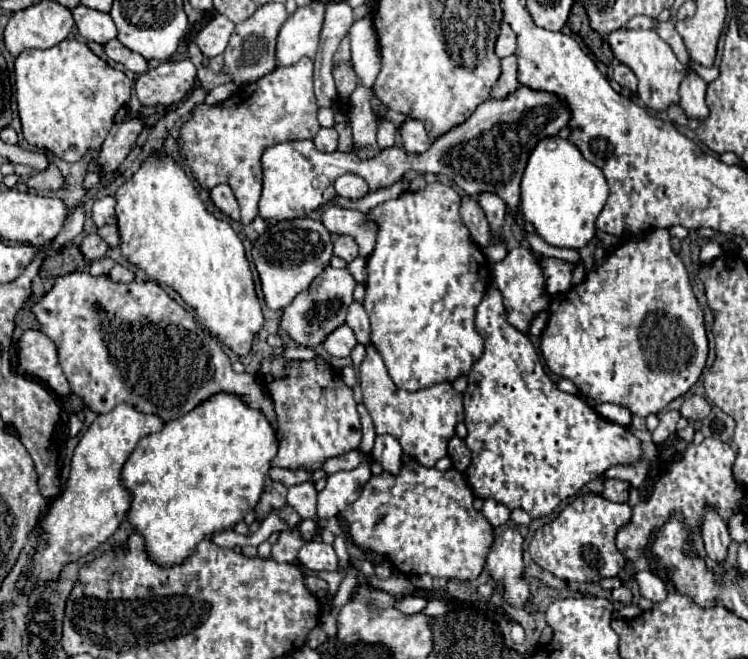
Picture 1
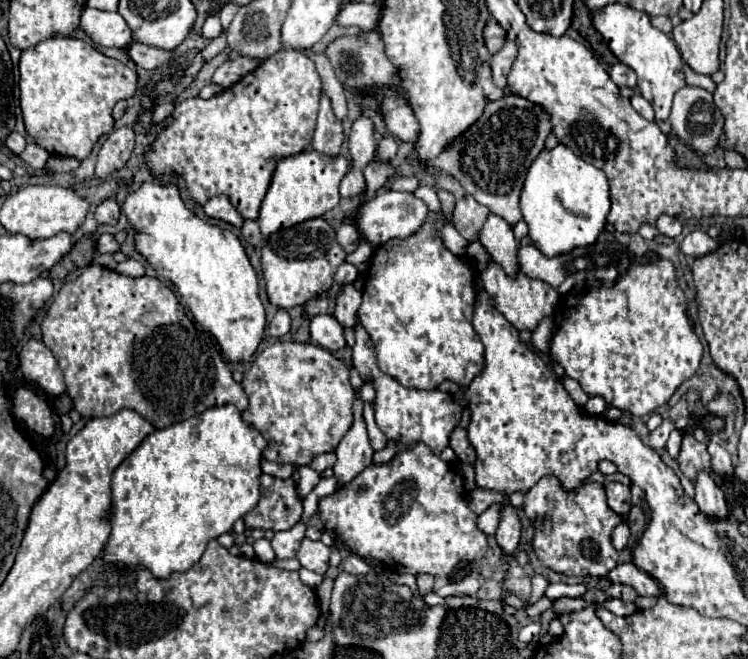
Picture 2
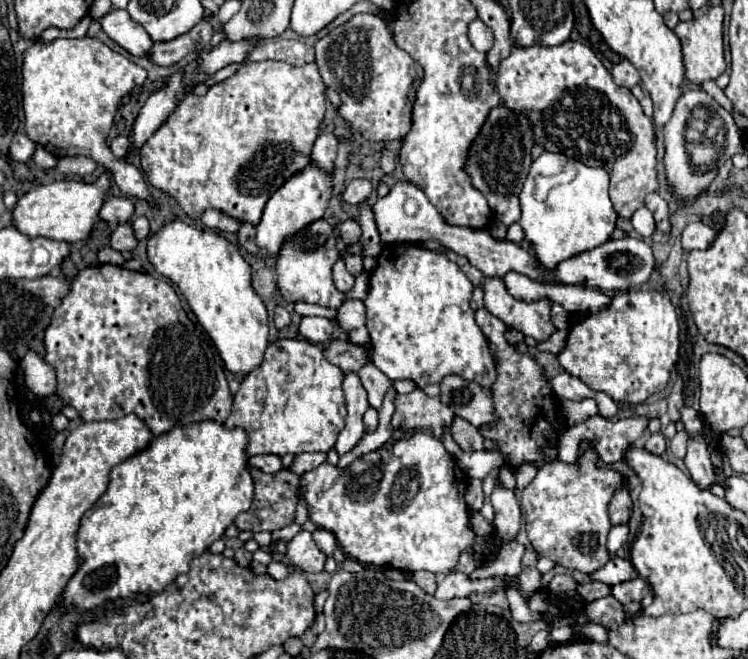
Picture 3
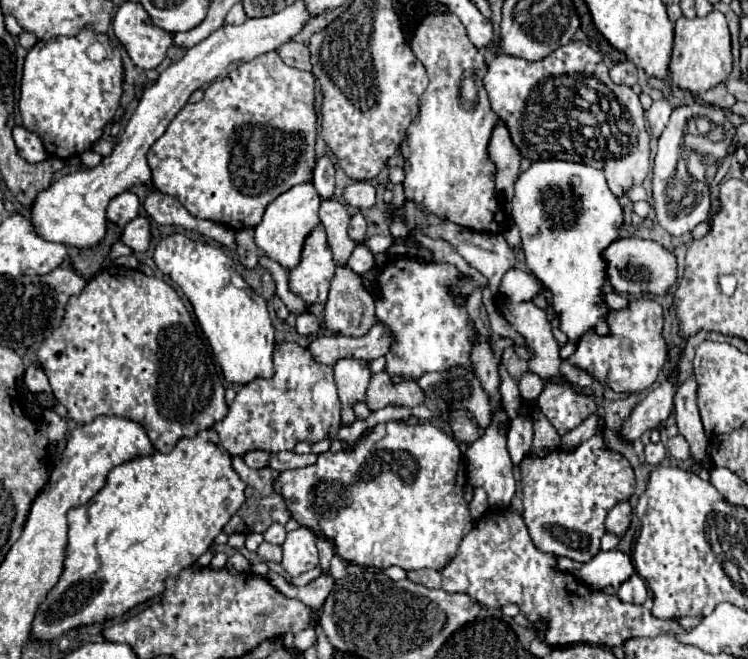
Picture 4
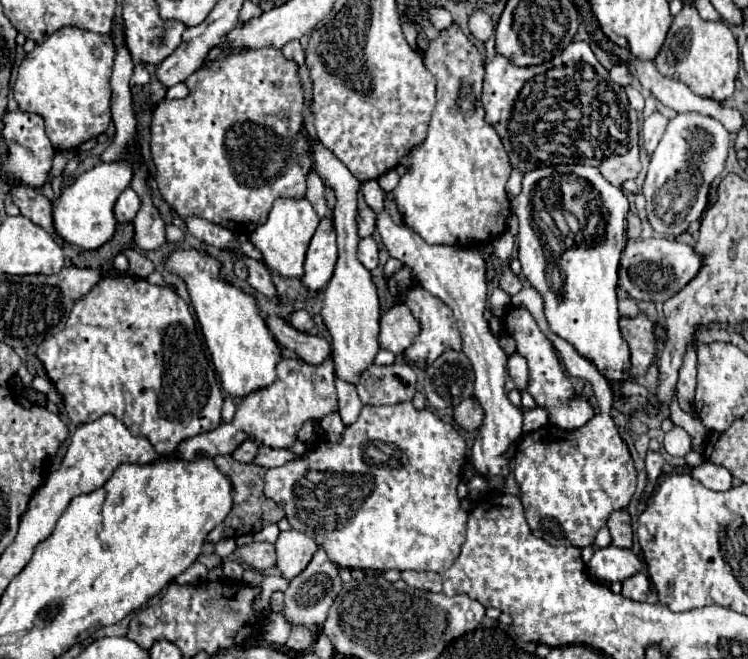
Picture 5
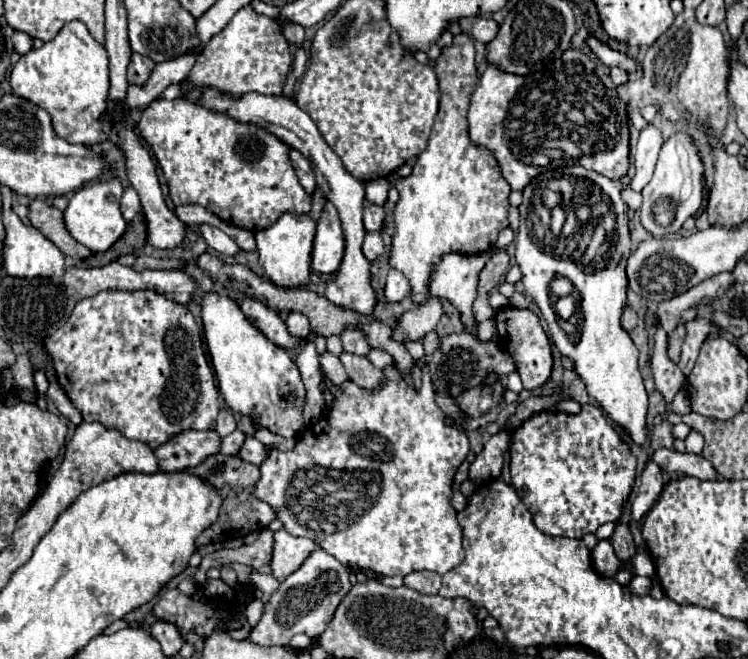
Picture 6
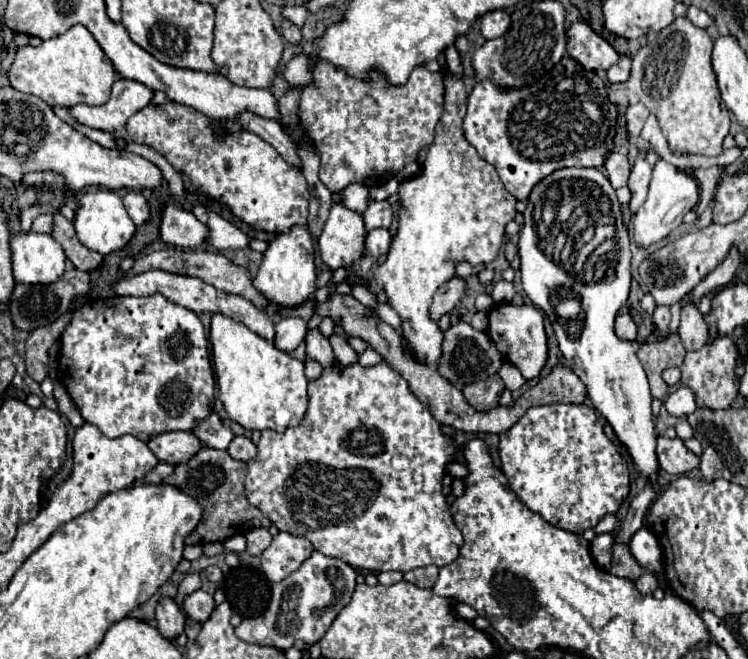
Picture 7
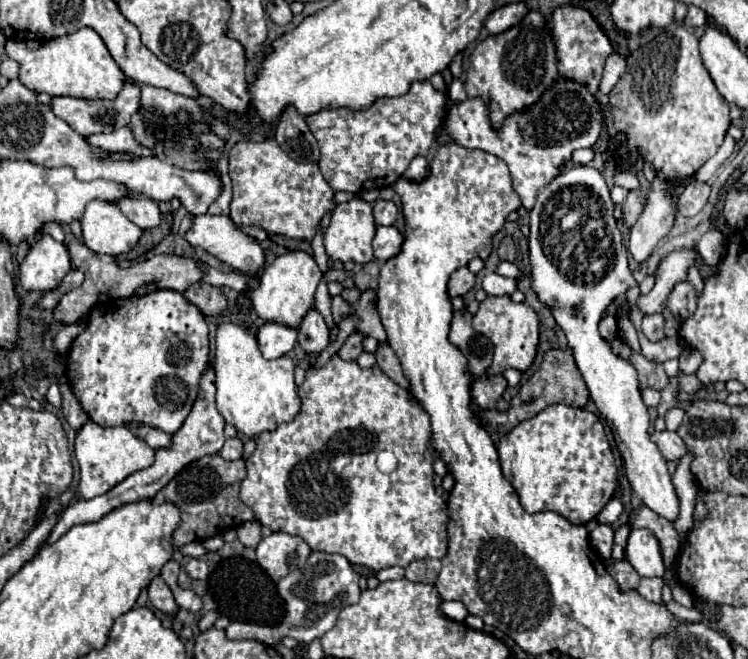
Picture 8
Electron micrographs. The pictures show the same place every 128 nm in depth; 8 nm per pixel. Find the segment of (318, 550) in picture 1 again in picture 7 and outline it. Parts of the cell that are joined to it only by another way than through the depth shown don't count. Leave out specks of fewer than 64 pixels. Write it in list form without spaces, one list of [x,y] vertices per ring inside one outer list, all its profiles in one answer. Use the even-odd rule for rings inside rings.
[[[278,532],[272,544],[260,554],[262,570],[268,580],[280,582],[288,574],[300,568],[300,564],[312,554],[312,544],[290,532]]]

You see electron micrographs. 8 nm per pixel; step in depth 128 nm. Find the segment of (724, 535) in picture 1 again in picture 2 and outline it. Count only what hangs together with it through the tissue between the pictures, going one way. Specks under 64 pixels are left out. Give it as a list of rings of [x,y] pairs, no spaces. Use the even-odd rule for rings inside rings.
[[[700,470],[696,474],[694,490],[696,490],[694,500],[702,508],[702,512],[706,512],[708,516],[728,516],[724,490],[716,484],[710,470]]]

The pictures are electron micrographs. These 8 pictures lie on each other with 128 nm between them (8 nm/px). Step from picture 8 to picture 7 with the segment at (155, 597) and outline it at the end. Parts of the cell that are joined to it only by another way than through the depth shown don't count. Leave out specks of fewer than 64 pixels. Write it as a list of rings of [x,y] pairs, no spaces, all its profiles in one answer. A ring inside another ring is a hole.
[[[160,598],[158,606],[156,606],[156,620],[158,620],[158,630],[162,632],[162,636],[166,638],[176,638],[178,634],[184,632],[184,614],[180,610],[180,606],[176,604],[174,598]]]

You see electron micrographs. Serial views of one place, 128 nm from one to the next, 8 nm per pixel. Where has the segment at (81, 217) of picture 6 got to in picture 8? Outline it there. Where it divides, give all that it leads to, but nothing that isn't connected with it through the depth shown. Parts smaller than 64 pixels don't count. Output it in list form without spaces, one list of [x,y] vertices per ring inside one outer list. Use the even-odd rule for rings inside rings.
[[[92,200],[86,206],[82,218],[84,244],[96,254],[118,256],[132,250],[140,236],[142,228],[130,222],[118,208],[118,204]]]

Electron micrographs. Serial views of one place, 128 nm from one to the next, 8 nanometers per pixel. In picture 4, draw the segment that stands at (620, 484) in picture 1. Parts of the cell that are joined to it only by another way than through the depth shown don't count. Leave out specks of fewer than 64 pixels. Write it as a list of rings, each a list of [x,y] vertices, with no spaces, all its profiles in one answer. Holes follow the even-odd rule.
[[[620,502],[616,504],[608,516],[606,516],[606,532],[616,534],[618,538],[622,538],[630,526],[630,518],[632,518],[632,508],[628,502]]]

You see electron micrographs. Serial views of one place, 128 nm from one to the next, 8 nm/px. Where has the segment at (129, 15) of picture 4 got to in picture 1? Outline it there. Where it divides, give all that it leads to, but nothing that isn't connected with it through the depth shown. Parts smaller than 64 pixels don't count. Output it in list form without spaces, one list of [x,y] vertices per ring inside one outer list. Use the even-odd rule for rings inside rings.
[[[76,6],[72,10],[78,32],[88,40],[88,42],[98,42],[98,44],[106,44],[110,40],[114,40],[118,36],[116,24],[114,20],[98,10],[86,8],[86,6]]]

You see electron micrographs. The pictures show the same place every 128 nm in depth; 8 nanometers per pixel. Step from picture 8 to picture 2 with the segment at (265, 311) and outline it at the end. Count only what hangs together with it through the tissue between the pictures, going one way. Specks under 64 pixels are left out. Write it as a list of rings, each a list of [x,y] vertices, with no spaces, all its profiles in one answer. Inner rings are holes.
[[[304,150],[296,156],[282,158],[276,166],[272,184],[260,208],[258,224],[262,238],[268,238],[278,230],[292,228],[304,220],[324,216],[324,212],[332,210],[338,204],[338,180],[342,180],[346,172],[348,162],[342,156],[328,158],[314,150]]]

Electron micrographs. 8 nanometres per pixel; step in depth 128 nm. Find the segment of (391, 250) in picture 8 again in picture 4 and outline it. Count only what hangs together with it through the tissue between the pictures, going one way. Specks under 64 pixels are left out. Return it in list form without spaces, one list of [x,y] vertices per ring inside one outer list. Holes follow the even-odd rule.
[[[356,244],[348,264],[350,264],[350,268],[354,268],[354,272],[364,274],[374,266],[374,254],[370,252],[370,248],[366,244]]]

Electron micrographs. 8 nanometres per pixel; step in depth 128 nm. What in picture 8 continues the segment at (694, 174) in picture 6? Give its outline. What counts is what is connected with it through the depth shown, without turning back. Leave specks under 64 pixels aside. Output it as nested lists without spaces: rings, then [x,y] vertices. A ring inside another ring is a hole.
[[[654,178],[652,192],[648,194],[646,210],[640,214],[638,222],[630,230],[628,252],[636,262],[648,260],[654,246],[670,232],[674,222],[674,204],[678,198],[672,198],[666,180]]]

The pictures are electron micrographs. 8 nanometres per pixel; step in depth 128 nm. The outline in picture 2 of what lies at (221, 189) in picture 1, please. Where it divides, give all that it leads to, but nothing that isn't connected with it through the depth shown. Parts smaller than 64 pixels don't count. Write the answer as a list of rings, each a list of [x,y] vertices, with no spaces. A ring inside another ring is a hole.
[[[214,196],[212,200],[208,200],[204,204],[204,214],[210,216],[210,218],[218,218],[222,222],[228,222],[236,228],[242,226],[242,216],[238,214],[238,210],[230,204],[230,200],[226,196]]]

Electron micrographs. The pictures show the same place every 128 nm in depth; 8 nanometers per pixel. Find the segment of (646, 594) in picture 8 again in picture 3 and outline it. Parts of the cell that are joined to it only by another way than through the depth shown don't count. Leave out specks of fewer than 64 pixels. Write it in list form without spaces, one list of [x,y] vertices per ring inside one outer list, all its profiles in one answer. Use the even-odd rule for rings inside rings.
[[[634,578],[634,580],[612,586],[612,594],[622,604],[640,602],[646,594],[650,594],[650,584],[646,580],[642,580],[642,578]]]

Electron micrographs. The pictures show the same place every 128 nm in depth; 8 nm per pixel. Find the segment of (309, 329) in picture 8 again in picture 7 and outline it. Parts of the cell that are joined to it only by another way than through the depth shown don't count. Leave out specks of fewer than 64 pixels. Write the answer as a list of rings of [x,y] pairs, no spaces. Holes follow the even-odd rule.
[[[312,328],[306,332],[306,356],[320,362],[322,366],[330,366],[334,364],[334,352],[332,346],[328,342],[328,338],[320,332],[320,328]]]

